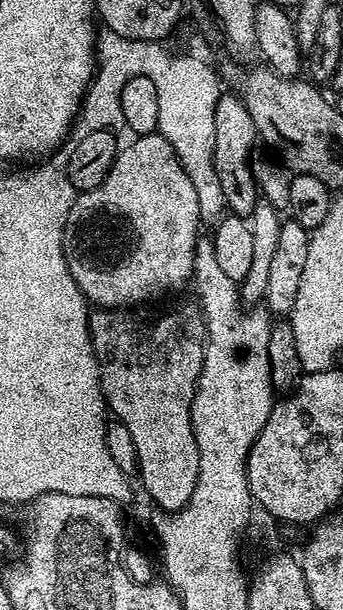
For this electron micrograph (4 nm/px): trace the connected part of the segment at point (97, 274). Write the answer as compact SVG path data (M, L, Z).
M154 132L142 134L132 139L130 146L122 145L117 151L117 159L105 174L105 178L95 188L82 190L74 197L71 212L67 216L65 225L65 259L67 268L81 289L82 294L97 308L133 308L136 302L149 302L152 298L161 298L172 290L180 288L184 282L188 283L193 277L193 261L195 260L195 244L203 223L199 216L199 196L195 196L195 188L191 188L191 180L187 180L187 172L183 172L183 164L179 160L177 150L172 141L164 133Z

